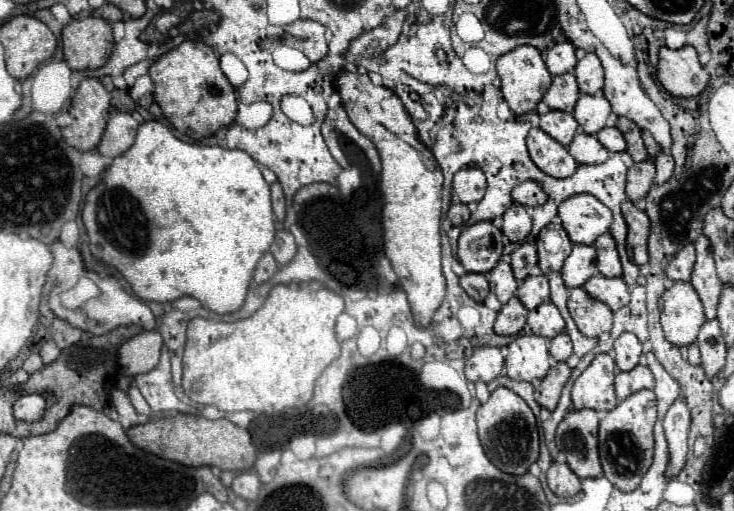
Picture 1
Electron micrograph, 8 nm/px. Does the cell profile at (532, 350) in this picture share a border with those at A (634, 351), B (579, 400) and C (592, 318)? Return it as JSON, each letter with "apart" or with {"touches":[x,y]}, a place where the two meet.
{"A":"apart","B":"apart","C":"apart"}

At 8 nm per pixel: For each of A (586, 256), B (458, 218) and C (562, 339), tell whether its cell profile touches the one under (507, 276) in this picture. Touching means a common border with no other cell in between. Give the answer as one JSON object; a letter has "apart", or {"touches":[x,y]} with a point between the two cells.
{"A":"apart","B":"apart","C":"apart"}

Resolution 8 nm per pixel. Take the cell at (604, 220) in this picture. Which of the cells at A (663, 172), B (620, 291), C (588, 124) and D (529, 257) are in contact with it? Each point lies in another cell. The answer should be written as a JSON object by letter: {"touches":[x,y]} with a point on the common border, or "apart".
{"A":"apart","B":"apart","C":"apart","D":"apart"}

